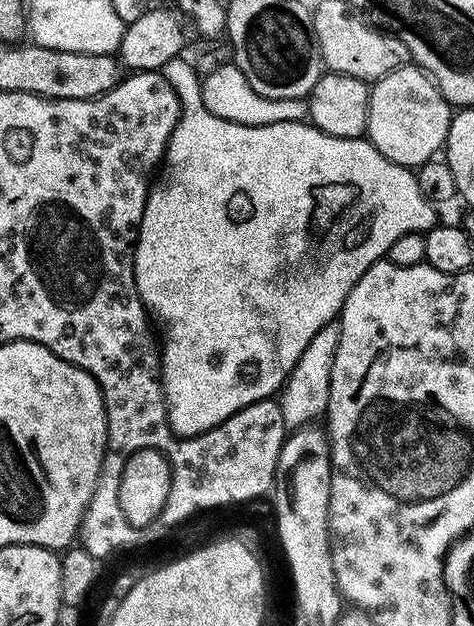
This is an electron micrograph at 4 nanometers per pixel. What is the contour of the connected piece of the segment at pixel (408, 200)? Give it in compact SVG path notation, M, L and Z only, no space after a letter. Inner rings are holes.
M196 98L196 101L189 108L188 105L181 107L178 122L168 138L168 145L164 150L162 163L158 168L159 172L160 177L157 180L155 177L151 181L148 189L148 197L144 202L144 209L142 210L142 218L134 232L132 273L134 274L134 282L136 283L136 292L140 295L140 301L144 304L144 310L148 313L151 323L158 329L158 336L162 341L162 347L159 349L160 379L164 385L164 402L168 409L168 425L172 427L173 433L180 438L200 436L203 432L209 432L210 429L217 428L223 420L229 420L238 410L242 410L259 400L275 397L284 387L285 380L290 375L292 368L300 357L302 357L302 352L306 350L306 346L309 346L310 340L324 326L333 323L339 317L340 310L343 308L346 298L350 294L350 290L358 282L358 278L362 278L362 274L366 274L366 270L370 270L370 266L374 266L376 261L385 259L390 246L394 246L394 242L398 242L398 238L402 238L406 234L414 234L415 232L421 234L429 232L438 223L438 217L436 217L437 209L426 198L422 198L422 192L418 190L415 171L410 168L404 168L401 164L390 162L390 158L383 156L368 139L334 138L330 134L318 130L310 122L301 122L299 120L274 122L273 124L239 124L238 122L230 122L226 118L215 116L204 105L203 99L200 98Z

